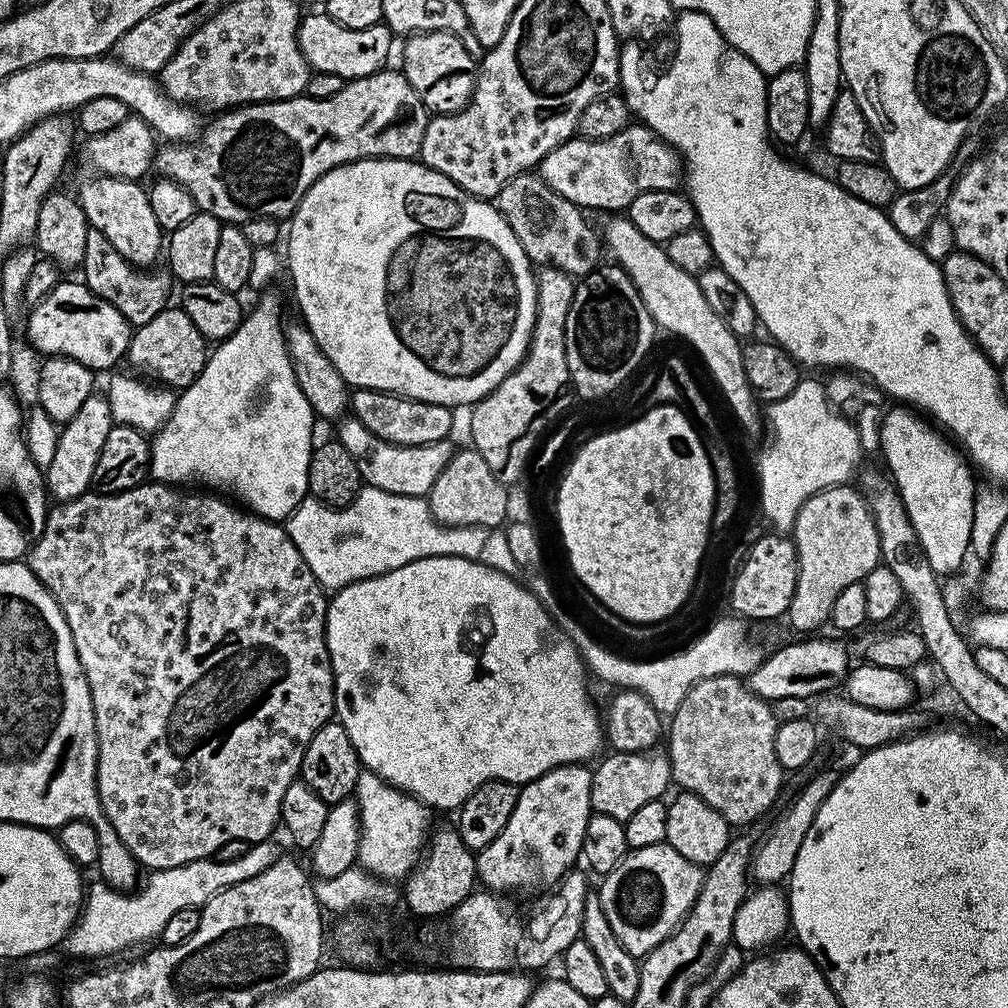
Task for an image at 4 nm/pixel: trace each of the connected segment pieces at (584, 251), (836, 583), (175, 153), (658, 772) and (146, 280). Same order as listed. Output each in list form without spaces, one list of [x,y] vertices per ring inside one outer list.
[[[538,174],[516,176],[506,182],[498,197],[498,207],[533,265],[557,268],[570,277],[583,278],[595,272],[601,263],[602,240],[597,229],[595,232],[588,225],[584,217],[587,215],[578,205],[550,190]]]
[[[852,486],[827,488],[814,494],[798,510],[794,526],[790,529],[790,539],[796,545],[798,554],[798,586],[794,586],[794,598],[786,613],[789,620],[800,634],[812,634],[815,628],[827,625],[830,621],[830,609],[834,607],[834,598],[846,590],[846,586],[859,584],[881,563],[879,534],[875,528],[875,518],[867,499]]]
[[[381,70],[347,81],[344,88],[330,98],[316,100],[313,96],[301,94],[289,100],[265,100],[263,104],[246,104],[225,111],[191,142],[168,142],[157,147],[155,175],[190,190],[190,198],[194,198],[197,209],[224,224],[242,225],[254,218],[283,221],[291,217],[306,190],[314,186],[319,176],[338,166],[353,164],[355,160],[411,160],[419,157],[430,111],[402,71],[388,71]]]
[[[613,751],[600,765],[595,765],[592,773],[590,802],[595,814],[606,814],[606,818],[618,818],[626,821],[646,802],[661,799],[668,784],[673,783],[672,767],[667,755],[641,754],[639,752]]]
[[[89,227],[86,234],[86,254],[82,271],[82,280],[88,289],[98,294],[98,298],[110,302],[110,306],[114,306],[114,310],[118,310],[118,314],[122,314],[128,324],[139,326],[150,322],[150,318],[158,315],[163,308],[169,307],[169,277],[151,276],[151,271],[138,268],[126,258],[122,258],[122,254],[118,254],[118,250],[114,250],[114,246],[110,246],[110,242],[106,242],[106,238],[94,227]]]

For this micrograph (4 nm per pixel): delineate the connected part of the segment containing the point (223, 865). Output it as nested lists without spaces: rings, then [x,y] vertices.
[[[271,843],[251,845],[241,854],[237,860],[220,860],[209,858],[206,860],[195,860],[186,866],[174,866],[173,868],[162,868],[151,873],[148,885],[141,892],[139,890],[119,891],[109,887],[104,882],[90,888],[86,899],[82,904],[82,911],[75,924],[72,925],[67,937],[68,952],[72,956],[110,956],[114,952],[120,952],[123,948],[128,948],[131,944],[140,944],[143,940],[155,941],[159,937],[162,926],[166,926],[166,921],[172,917],[177,910],[187,908],[200,908],[210,898],[214,898],[222,890],[242,882],[246,878],[254,878],[262,870],[266,870],[274,861],[278,859],[278,852],[271,848]]]

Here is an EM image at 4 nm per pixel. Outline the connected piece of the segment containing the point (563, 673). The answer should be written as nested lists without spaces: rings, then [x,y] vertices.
[[[427,556],[406,566],[398,566],[398,570],[371,576],[339,589],[329,599],[326,618],[326,642],[336,691],[334,716],[346,734],[350,734],[350,742],[354,742],[361,765],[388,784],[415,796],[429,809],[456,810],[466,802],[466,798],[470,798],[470,794],[474,794],[474,790],[478,790],[478,786],[491,780],[505,780],[523,786],[555,768],[588,762],[599,750],[600,740],[602,744],[602,716],[588,701],[588,692],[584,689],[586,669],[579,649],[567,631],[563,627],[560,629],[552,620],[553,613],[548,612],[543,602],[528,591],[519,579],[475,560],[457,556]]]

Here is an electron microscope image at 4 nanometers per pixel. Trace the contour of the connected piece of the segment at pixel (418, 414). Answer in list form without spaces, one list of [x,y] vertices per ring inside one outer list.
[[[358,388],[350,396],[350,412],[370,434],[378,434],[391,444],[402,446],[426,446],[430,442],[447,440],[453,434],[453,409],[441,404],[431,404],[421,400],[409,400],[406,396],[397,396],[391,392],[374,392],[371,388]]]

